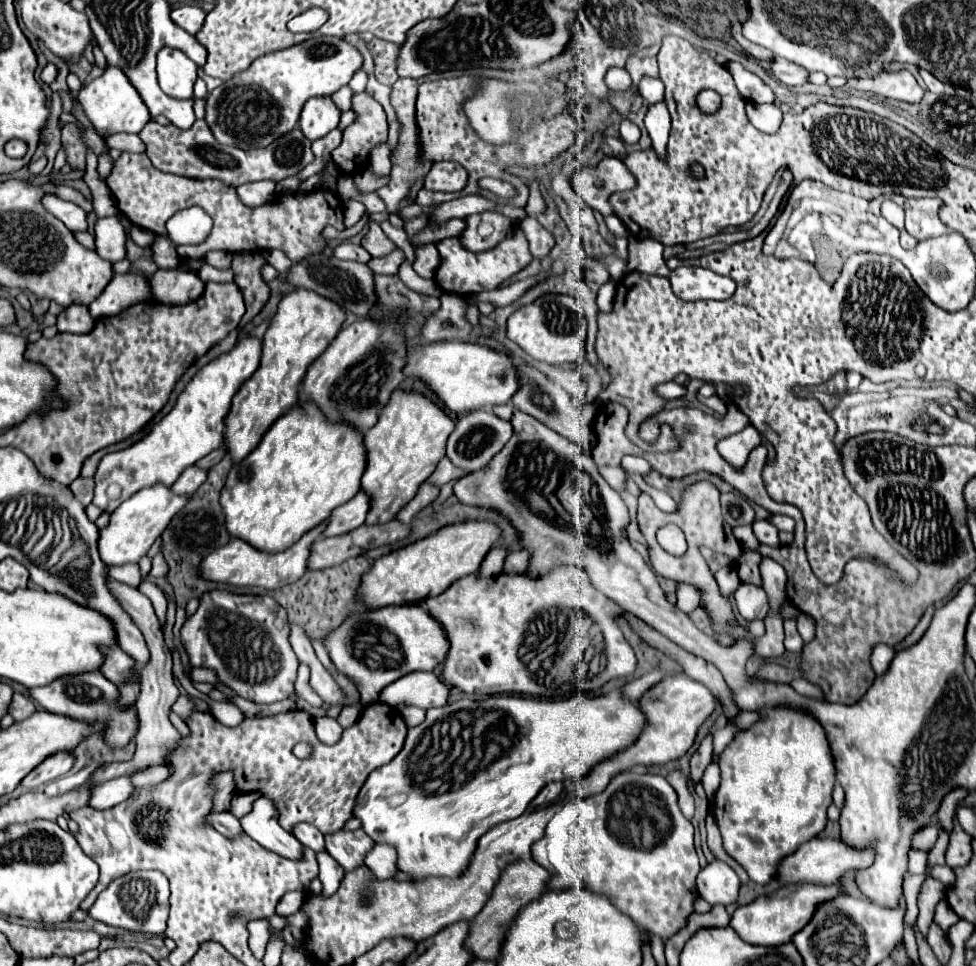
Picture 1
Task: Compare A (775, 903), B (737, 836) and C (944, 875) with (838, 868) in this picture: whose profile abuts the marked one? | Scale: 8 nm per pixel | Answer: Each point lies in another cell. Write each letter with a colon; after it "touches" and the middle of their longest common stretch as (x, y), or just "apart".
A: touches (811, 883)
B: touches (792, 853)
C: apart

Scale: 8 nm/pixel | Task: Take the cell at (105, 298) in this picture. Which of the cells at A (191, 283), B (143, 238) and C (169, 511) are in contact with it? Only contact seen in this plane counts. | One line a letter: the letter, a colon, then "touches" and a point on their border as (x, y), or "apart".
A: touches (149, 287)
B: apart
C: apart

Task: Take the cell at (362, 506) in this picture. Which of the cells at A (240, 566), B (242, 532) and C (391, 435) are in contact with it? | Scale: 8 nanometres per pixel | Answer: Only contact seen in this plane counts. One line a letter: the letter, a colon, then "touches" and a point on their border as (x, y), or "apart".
A: touches (325, 528)
B: touches (344, 504)
C: touches (370, 503)

